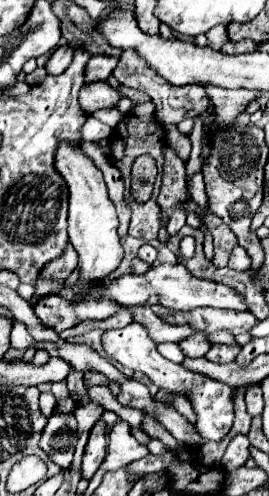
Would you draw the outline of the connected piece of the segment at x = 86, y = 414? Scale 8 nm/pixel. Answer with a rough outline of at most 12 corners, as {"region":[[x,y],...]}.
{"region":[[96,402],[76,406],[78,446],[70,470],[80,470],[90,428],[104,408]]}

